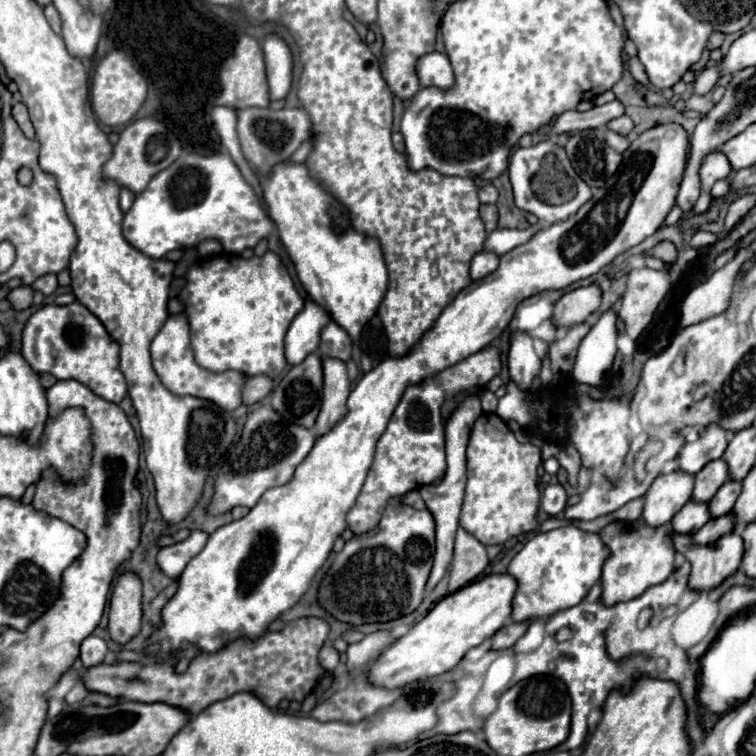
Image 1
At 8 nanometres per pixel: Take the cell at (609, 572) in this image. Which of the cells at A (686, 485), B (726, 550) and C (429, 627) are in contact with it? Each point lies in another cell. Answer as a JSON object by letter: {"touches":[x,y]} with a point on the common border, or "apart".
{"A":{"touches":[651,525]},"B":{"touches":[673,545]},"C":"apart"}

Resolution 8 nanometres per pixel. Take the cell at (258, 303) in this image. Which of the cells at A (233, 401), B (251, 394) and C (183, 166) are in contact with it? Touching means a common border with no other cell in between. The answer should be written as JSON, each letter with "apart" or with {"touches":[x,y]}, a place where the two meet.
{"A":{"touches":[195,358]},"B":{"touches":[266,374]},"C":{"touches":[232,254]}}

